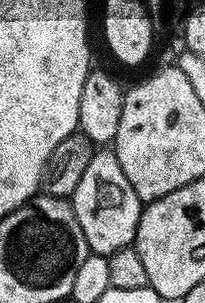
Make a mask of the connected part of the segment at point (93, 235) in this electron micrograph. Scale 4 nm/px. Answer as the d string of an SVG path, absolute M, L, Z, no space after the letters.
M98 150L92 155L70 199L74 218L78 218L82 234L86 234L89 253L108 257L114 254L114 250L122 250L135 241L142 202L138 194L134 194L134 186L130 186L130 181L126 179L122 162L118 162L115 151Z

